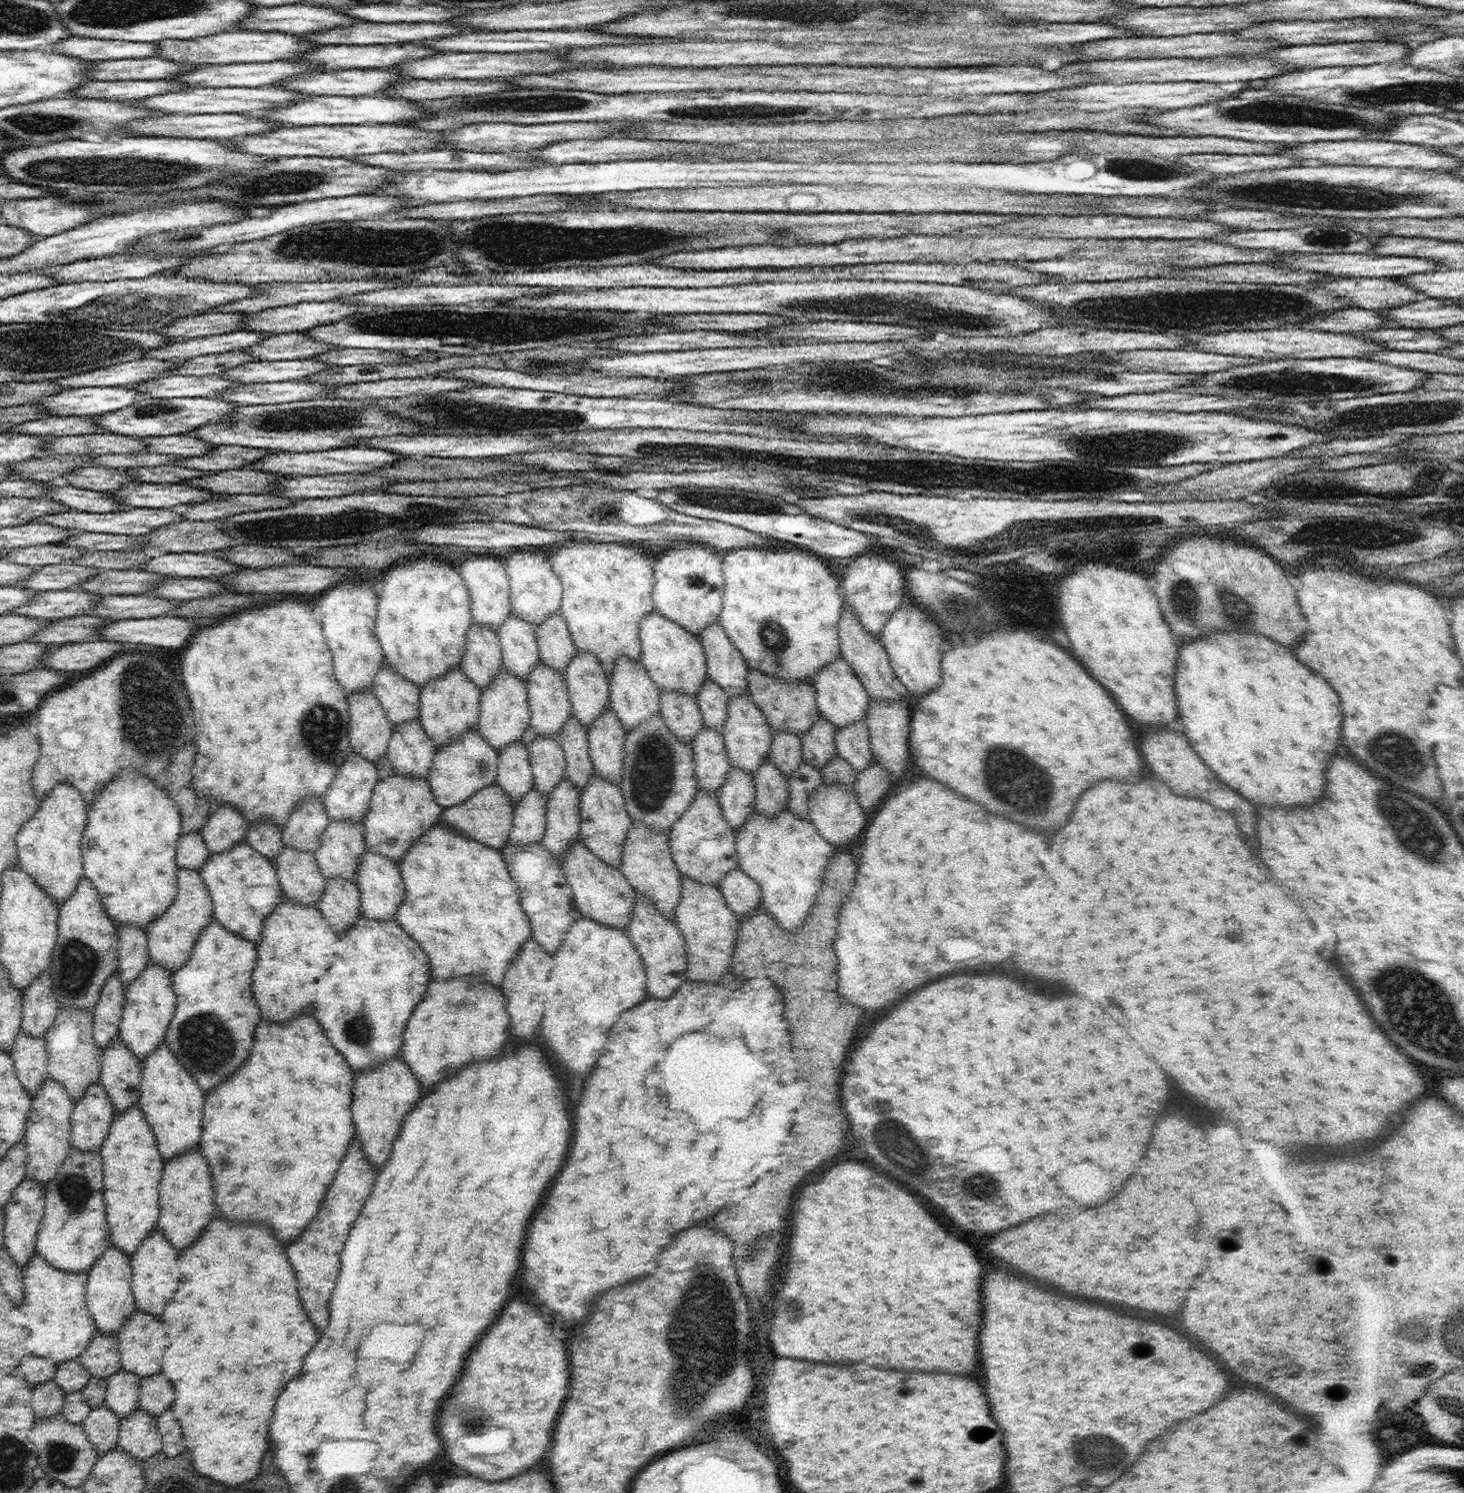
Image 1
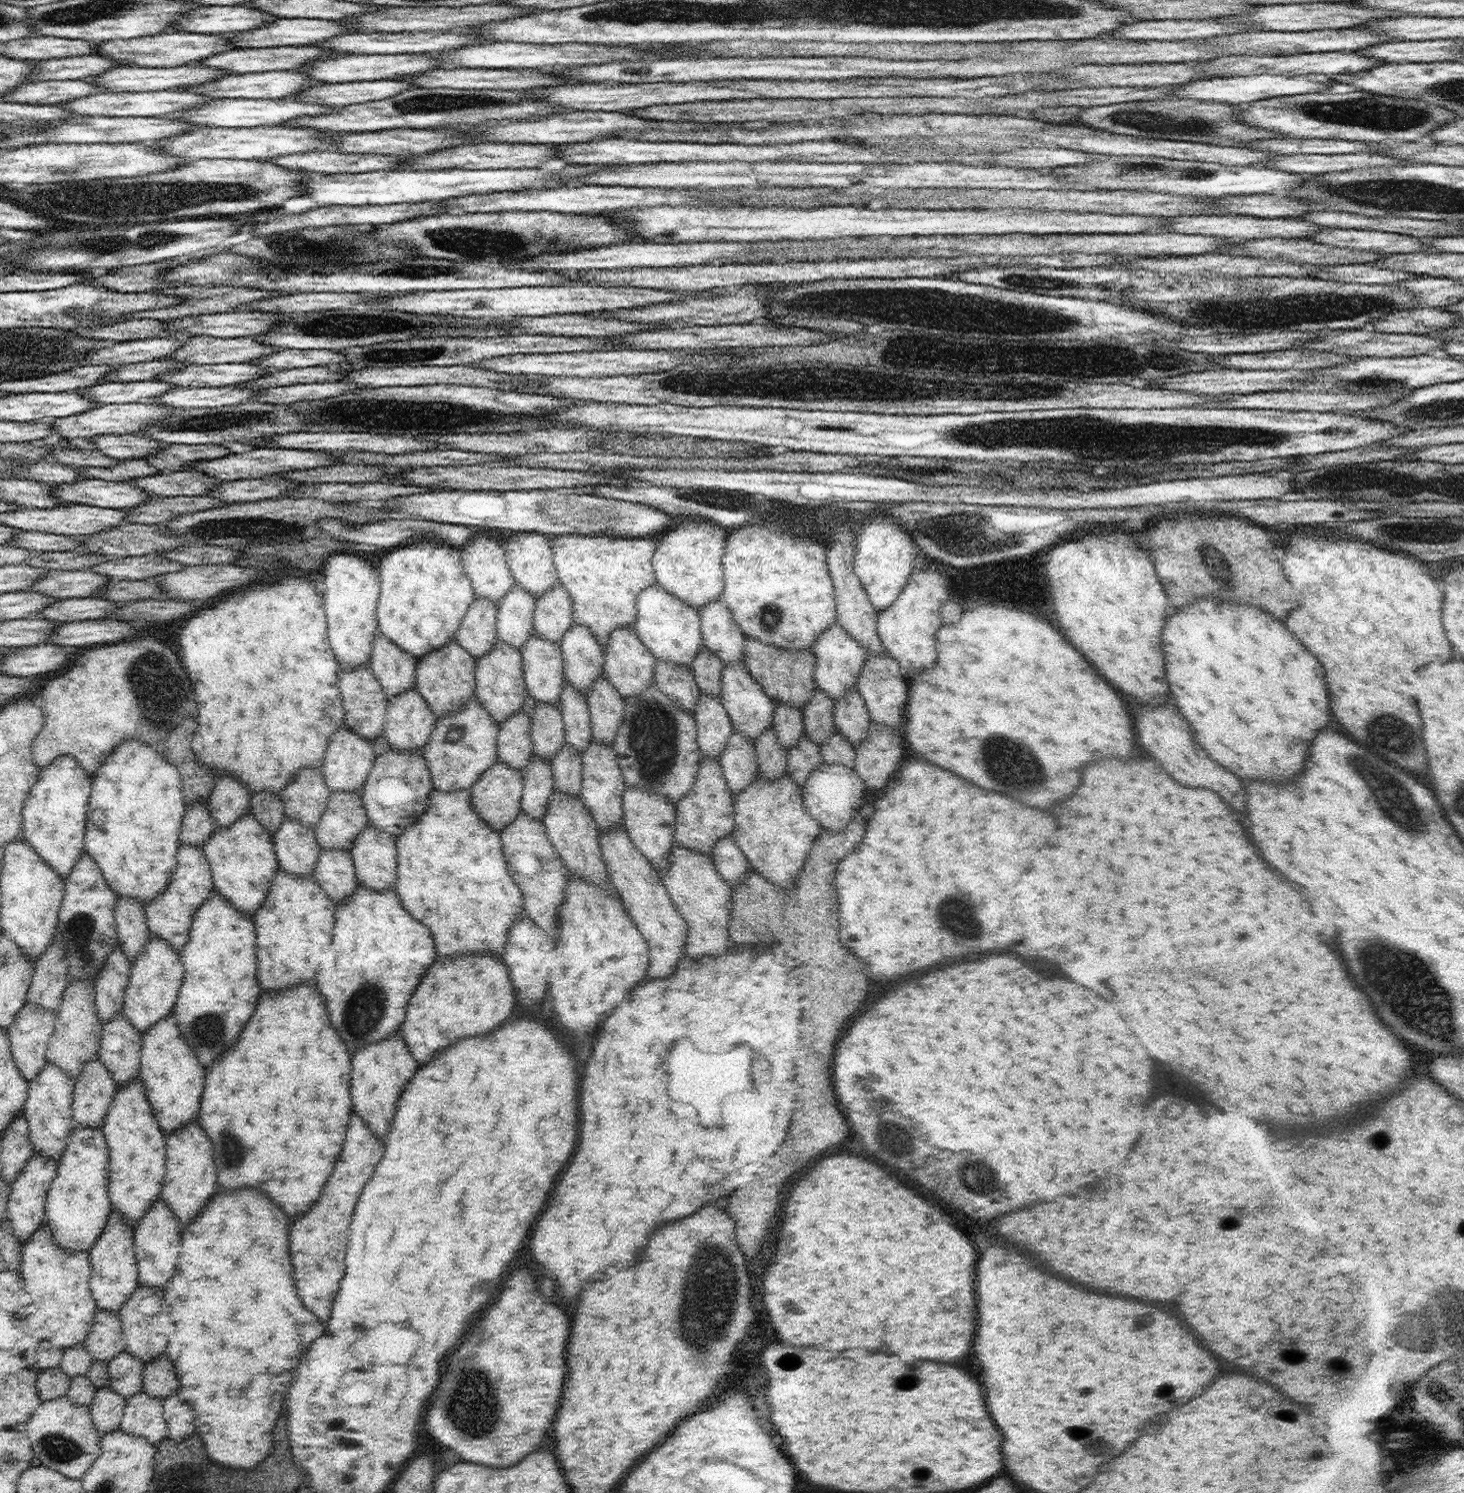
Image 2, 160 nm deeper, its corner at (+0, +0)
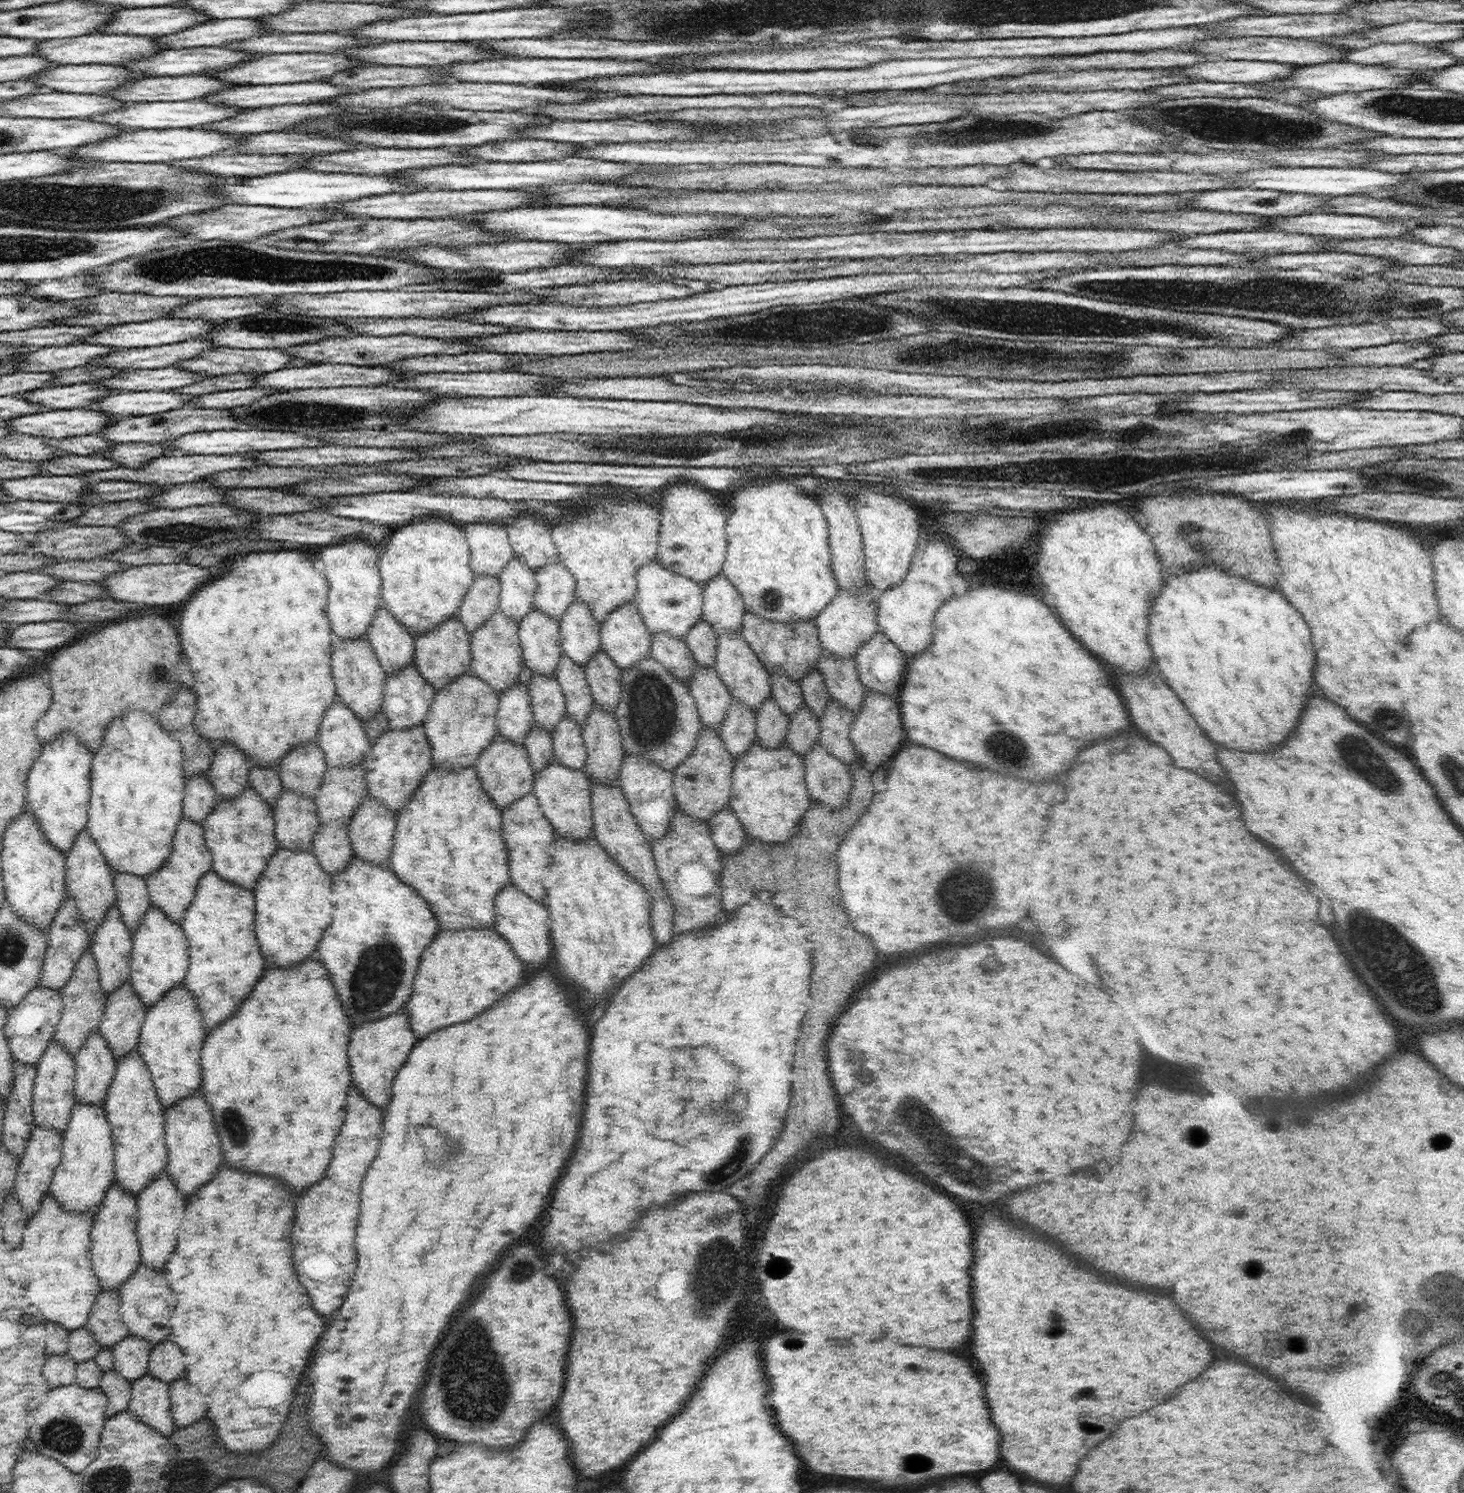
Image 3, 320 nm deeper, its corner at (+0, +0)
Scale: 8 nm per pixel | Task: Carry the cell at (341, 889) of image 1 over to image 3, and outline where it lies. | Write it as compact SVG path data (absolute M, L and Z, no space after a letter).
M342 823L319 825L314 835L314 854L324 870L331 875L344 870L355 854L349 839L348 826Z

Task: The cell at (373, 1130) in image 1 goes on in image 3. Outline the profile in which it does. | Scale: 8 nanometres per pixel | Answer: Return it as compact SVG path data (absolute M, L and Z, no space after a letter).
M400 1008L394 1014L374 1020L370 1024L362 1024L354 1028L352 1032L352 1042L348 1046L348 1056L350 1056L350 1066L352 1066L352 1082L360 1088L362 1096L376 1104L379 1109L387 1109L386 1104L390 1102L391 1086L396 1073L402 1068L410 1050L416 1044L416 1036L410 1030L410 1019L407 1010Z

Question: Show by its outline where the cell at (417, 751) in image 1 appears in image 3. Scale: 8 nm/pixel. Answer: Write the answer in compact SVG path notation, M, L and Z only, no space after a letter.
M416 665L388 675L384 688L381 709L392 730L423 726L436 692Z

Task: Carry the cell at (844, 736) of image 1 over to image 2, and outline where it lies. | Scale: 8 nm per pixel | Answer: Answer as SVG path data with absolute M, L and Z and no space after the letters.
M856 687L835 702L835 730L848 737L854 748L866 738L871 721L864 697Z

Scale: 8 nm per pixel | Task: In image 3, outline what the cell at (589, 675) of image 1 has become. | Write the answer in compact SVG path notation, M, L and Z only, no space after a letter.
M576 598L570 604L569 609L564 612L559 623L563 655L570 657L585 668L590 658L594 657L594 654L600 650L601 624L594 618L590 607Z

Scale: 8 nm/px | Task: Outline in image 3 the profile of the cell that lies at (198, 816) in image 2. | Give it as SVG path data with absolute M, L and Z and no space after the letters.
M197 774L186 778L183 791L183 816L202 824L218 803L214 785L206 776Z

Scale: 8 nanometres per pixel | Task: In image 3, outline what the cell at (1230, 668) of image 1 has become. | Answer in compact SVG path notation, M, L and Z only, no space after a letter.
M1208 563L1187 573L1165 577L1149 616L1148 640L1154 650L1156 668L1212 742L1250 752L1282 746L1298 724L1302 706L1312 692L1314 670L1310 628L1302 614L1284 600L1282 592L1226 574L1220 565Z

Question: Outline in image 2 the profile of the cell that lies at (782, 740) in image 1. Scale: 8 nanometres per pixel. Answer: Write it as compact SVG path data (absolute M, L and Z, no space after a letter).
M778 703L773 714L773 727L779 736L779 741L787 748L793 747L804 734L805 724L803 711L792 705Z

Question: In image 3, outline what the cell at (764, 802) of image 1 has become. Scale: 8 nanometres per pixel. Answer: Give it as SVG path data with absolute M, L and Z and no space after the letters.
M772 696L766 698L755 715L757 720L756 742L771 749L786 743L790 718L778 706L776 699Z

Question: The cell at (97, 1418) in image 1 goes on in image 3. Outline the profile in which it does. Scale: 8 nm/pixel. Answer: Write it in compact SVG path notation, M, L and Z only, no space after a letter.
M116 1369L107 1370L101 1378L99 1388L107 1396L106 1420L127 1409L131 1401L131 1382L126 1380Z

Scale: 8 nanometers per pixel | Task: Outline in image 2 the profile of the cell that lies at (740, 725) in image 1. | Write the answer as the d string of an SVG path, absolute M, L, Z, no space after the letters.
M736 661L723 667L719 696L730 715L733 728L738 729L754 744L757 738L762 733L765 733L765 730L773 724L776 704L759 685L759 682L754 680L754 677L749 673L748 667L745 665L745 661Z

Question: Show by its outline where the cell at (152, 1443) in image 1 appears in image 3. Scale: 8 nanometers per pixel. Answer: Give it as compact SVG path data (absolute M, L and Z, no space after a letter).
M146 1373L131 1384L131 1401L127 1406L142 1422L154 1427L160 1434L167 1437L176 1429L169 1390L170 1387L167 1382Z

